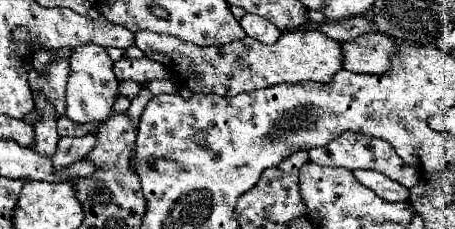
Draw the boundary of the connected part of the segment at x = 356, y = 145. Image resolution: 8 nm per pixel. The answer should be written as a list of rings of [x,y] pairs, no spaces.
[[[345,132],[343,136],[337,136],[335,140],[331,140],[331,144],[321,146],[321,148],[313,148],[309,150],[309,160],[321,166],[343,166],[349,170],[357,170],[357,168],[371,168],[371,170],[379,170],[381,174],[389,176],[391,180],[403,184],[405,188],[411,188],[419,182],[419,172],[417,168],[405,164],[397,152],[391,148],[389,142],[379,140],[379,138],[367,138],[367,136],[359,136],[355,132]]]

